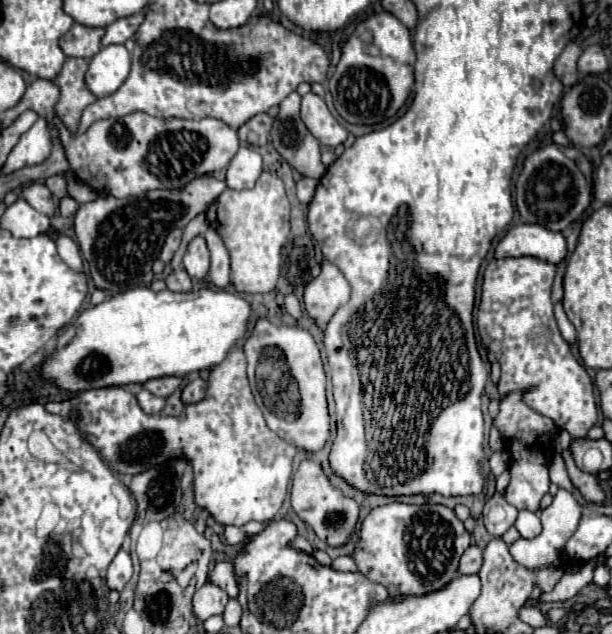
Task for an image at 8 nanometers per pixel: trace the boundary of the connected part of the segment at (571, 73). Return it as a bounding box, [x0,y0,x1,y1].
[555,42,581,88]

